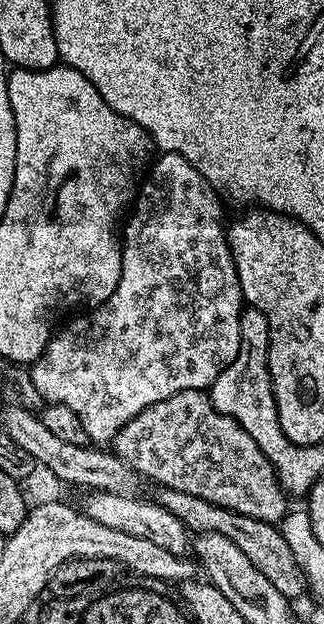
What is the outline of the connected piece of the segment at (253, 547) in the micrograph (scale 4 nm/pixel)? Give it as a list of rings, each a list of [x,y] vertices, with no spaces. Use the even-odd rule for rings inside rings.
[[[200,501],[199,508],[209,512],[208,531],[221,534],[223,538],[231,538],[247,558],[251,558],[251,566],[263,574],[263,578],[268,578],[284,596],[296,598],[296,596],[306,595],[307,585],[305,575],[295,560],[295,554],[291,554],[291,546],[287,546],[284,531],[276,523],[259,521],[253,517],[244,516],[241,513],[232,512],[227,508],[212,504],[209,501]]]

